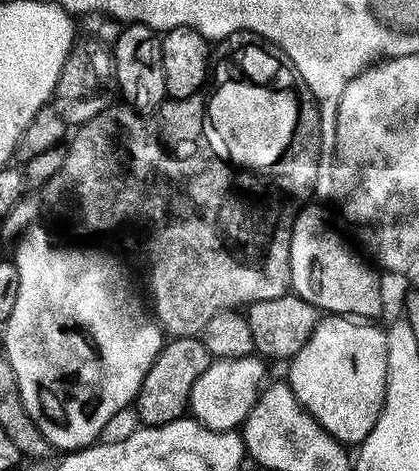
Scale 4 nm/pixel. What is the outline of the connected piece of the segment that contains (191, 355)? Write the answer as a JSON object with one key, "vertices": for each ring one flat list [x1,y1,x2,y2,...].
{"vertices":[[198,337,169,338,150,365,134,400,141,424,146,427,161,427,175,419,185,418,192,402,194,381,198,381,198,377,202,377,202,373,206,373,213,362,212,354]]}

